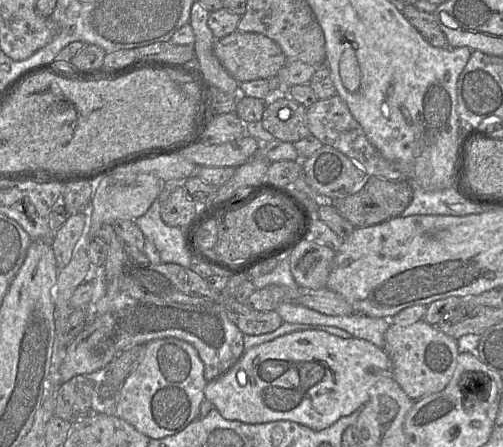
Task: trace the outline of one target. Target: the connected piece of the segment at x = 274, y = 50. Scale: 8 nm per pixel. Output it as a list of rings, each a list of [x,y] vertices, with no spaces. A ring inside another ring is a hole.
[[[238,30],[217,39],[214,44],[214,54],[227,72],[239,83],[275,78],[288,63],[282,49],[272,39],[259,33],[245,33]]]

